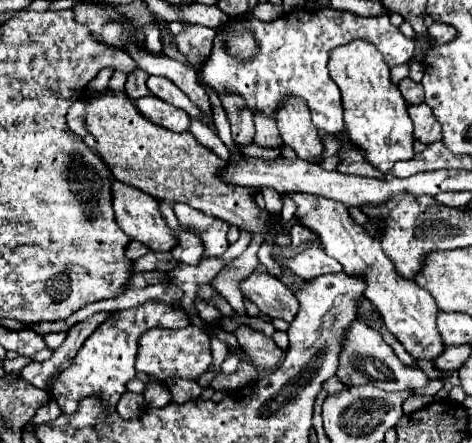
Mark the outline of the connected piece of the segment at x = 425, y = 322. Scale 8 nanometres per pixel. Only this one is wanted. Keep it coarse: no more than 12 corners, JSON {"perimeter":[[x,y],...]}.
{"perimeter":[[291,194],[301,224],[417,360],[445,348],[435,298],[395,272],[345,204]]}

